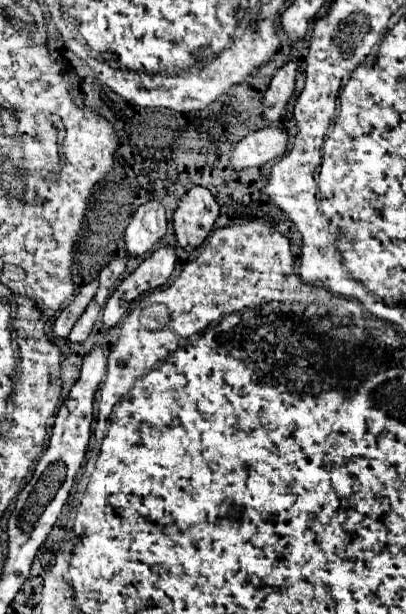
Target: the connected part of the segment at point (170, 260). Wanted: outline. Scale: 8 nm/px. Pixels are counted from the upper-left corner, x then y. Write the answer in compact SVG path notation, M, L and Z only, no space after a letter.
M163 246L157 248L151 256L147 256L111 294L103 310L103 324L105 328L113 328L119 318L127 312L129 304L137 300L141 294L163 286L175 270L177 262L177 248Z

